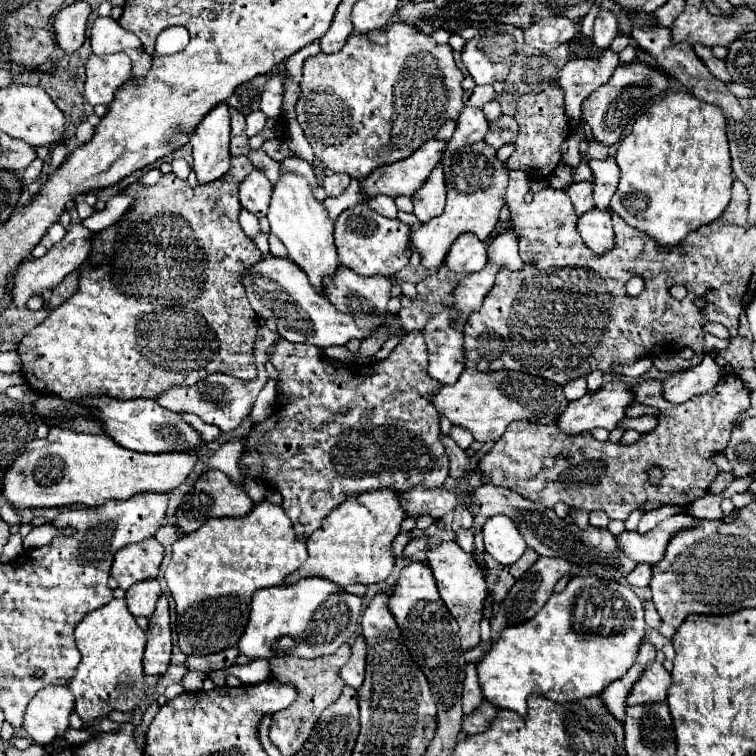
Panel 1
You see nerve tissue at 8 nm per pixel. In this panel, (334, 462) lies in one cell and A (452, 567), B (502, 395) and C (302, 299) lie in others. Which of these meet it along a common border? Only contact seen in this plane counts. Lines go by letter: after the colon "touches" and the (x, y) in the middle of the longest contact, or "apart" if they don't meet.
A: apart
B: touches (431, 401)
C: touches (301, 343)

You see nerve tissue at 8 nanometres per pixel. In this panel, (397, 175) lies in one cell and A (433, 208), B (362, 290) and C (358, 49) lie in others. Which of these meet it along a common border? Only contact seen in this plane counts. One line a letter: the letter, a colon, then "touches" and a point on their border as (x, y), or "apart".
A: touches (425, 180)
B: apart
C: touches (397, 161)

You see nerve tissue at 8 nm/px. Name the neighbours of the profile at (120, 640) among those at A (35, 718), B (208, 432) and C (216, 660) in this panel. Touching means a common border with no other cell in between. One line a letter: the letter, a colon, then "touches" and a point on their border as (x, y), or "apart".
A: touches (73, 695)
B: apart
C: apart

